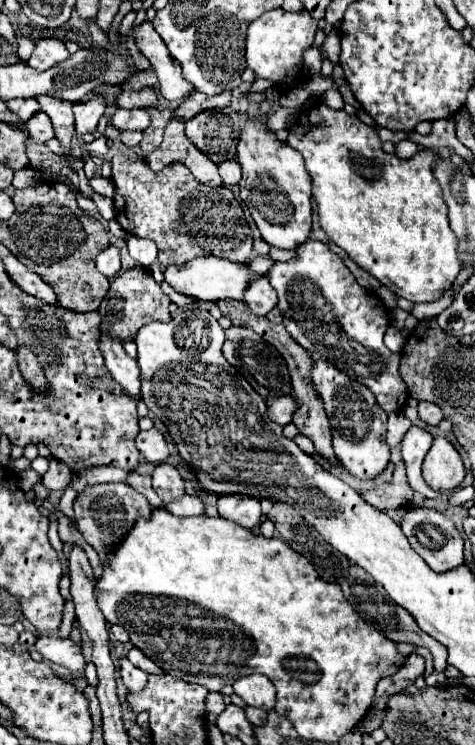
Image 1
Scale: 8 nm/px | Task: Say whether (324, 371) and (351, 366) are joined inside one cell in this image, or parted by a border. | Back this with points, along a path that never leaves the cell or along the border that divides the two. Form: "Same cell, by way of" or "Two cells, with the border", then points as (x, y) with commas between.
Two cells, with the border (317, 353), (320, 353), (321, 357), (325, 358), (325, 361), (330, 361), (340, 372), (344, 372), (346, 376), (353, 378), (353, 381), (362, 383)

